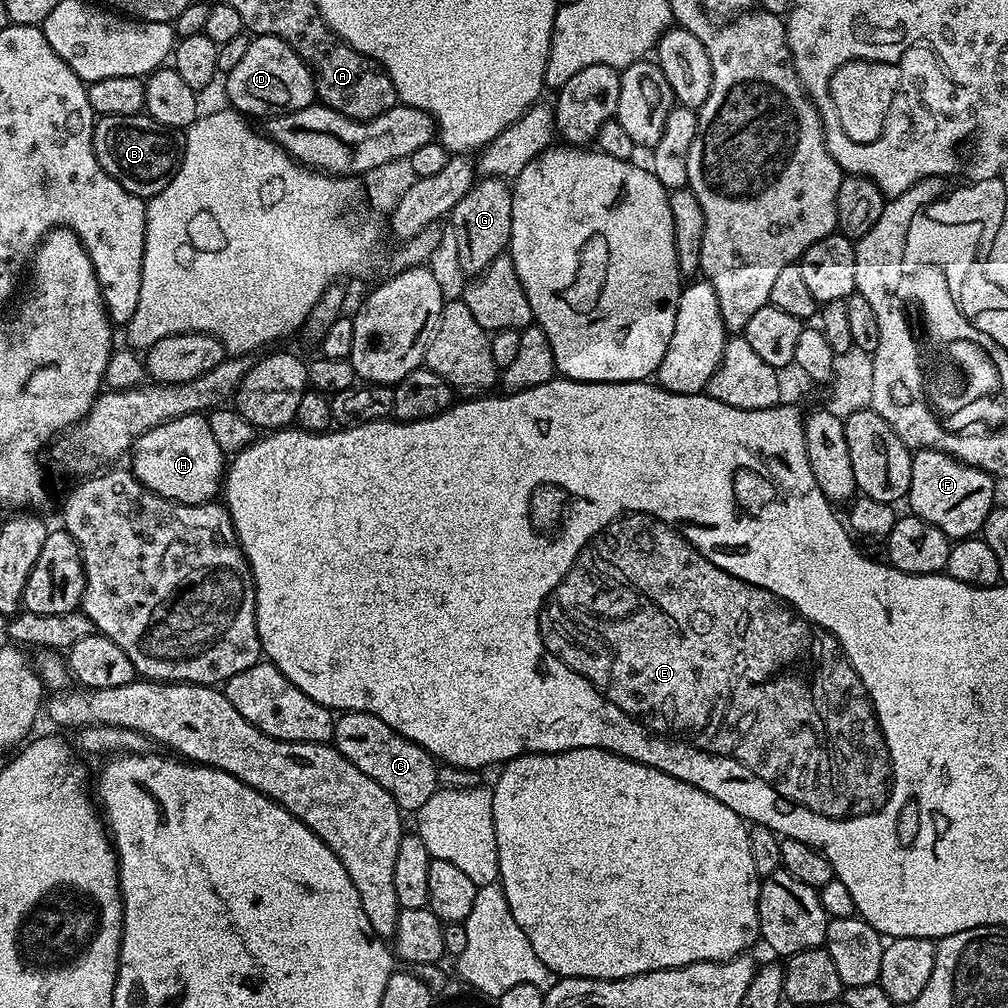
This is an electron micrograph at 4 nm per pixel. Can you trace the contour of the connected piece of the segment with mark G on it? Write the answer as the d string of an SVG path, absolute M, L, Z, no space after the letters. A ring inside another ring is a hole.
M480 178L473 183L472 188L454 206L447 217L446 224L452 227L452 244L456 247L456 264L465 272L465 277L475 278L494 262L494 258L505 255L510 242L510 214L512 213L512 189L509 181L504 178Z

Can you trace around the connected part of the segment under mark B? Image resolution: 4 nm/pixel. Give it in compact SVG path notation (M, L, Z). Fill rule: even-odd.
M146 114L99 117L92 125L92 145L102 170L130 194L145 198L156 196L172 181L182 155L177 133L163 128Z

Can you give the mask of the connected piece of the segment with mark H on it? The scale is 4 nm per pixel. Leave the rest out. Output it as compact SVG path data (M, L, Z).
M204 414L174 418L146 430L130 449L130 471L147 491L176 504L206 504L221 491L226 453L219 448Z

